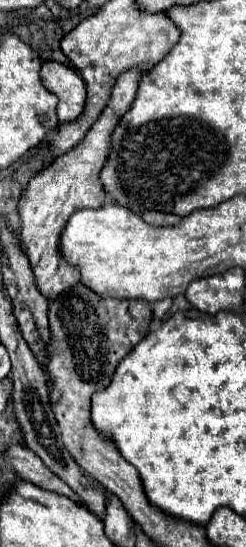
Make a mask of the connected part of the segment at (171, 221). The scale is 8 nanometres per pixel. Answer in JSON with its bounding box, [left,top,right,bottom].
[142,213,180,227]

